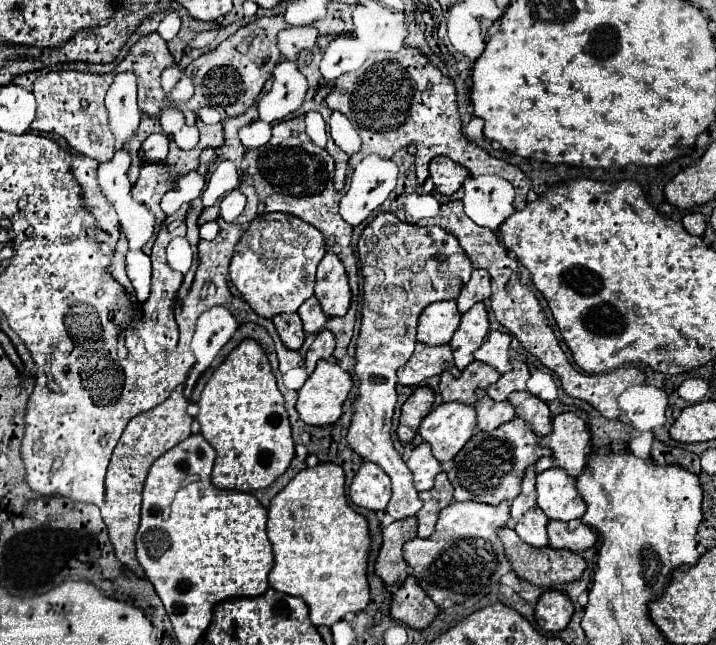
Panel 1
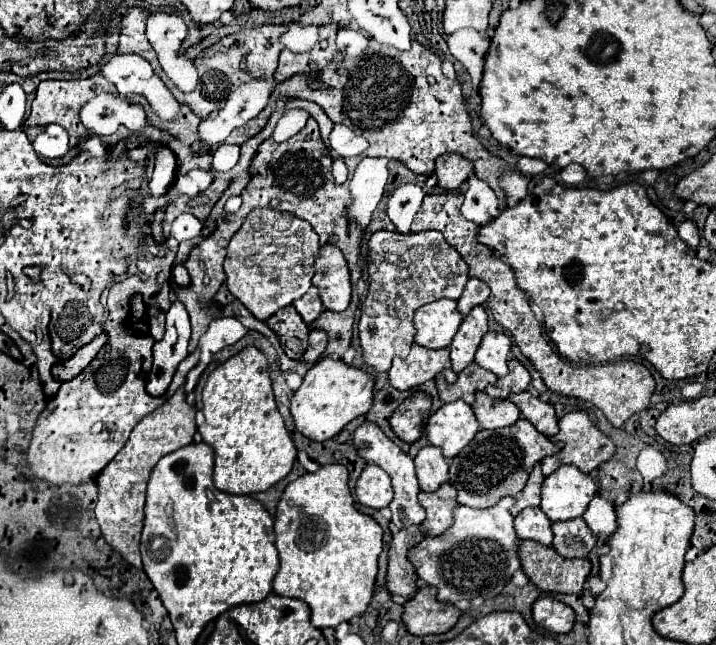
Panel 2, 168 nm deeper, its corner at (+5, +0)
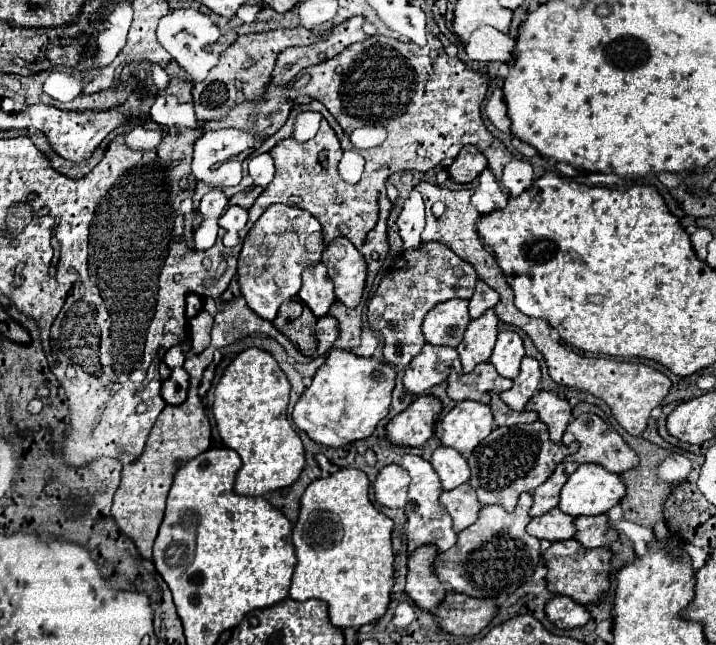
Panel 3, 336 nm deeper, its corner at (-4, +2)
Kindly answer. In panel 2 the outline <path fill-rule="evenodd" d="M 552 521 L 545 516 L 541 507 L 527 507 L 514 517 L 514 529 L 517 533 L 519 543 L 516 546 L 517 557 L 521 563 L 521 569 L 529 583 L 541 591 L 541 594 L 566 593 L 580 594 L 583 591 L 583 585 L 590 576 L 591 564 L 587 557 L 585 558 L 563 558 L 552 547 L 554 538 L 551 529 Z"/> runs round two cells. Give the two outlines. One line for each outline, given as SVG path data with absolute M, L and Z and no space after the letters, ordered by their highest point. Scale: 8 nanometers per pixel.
M527 507L514 517L514 529L519 541L534 540L549 546L554 538L552 521L545 516L541 507Z
M521 540L516 546L517 557L521 563L521 569L529 583L541 591L541 594L566 593L580 594L583 591L583 585L590 576L591 564L587 557L585 558L563 558L557 553L551 545L545 546L534 540Z

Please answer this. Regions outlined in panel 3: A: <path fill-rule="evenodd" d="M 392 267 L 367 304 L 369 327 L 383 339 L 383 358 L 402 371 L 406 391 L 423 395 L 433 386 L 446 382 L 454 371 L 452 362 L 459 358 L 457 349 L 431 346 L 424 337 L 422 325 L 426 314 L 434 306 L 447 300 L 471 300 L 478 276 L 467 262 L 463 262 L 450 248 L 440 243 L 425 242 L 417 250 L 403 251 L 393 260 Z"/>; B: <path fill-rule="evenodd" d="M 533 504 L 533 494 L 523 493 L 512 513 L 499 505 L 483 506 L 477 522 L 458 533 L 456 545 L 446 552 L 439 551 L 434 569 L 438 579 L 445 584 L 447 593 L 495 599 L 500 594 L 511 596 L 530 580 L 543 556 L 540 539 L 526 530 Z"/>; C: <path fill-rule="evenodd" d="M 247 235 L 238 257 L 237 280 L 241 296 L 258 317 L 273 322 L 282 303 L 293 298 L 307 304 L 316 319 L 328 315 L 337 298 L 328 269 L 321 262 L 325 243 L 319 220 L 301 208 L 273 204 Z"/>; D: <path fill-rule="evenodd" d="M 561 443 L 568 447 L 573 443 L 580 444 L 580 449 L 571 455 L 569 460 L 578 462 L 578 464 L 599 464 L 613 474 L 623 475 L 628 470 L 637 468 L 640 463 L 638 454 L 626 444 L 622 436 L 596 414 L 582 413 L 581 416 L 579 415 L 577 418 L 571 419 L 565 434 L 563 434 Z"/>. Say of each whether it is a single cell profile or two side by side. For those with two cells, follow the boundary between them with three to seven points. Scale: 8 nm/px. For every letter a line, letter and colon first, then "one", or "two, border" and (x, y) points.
A: two, border (427, 343), (414, 357), (401, 370)
B: one
C: two, border (320, 262), (318, 261), (301, 272), (301, 285), (297, 291), (297, 297)
D: one

